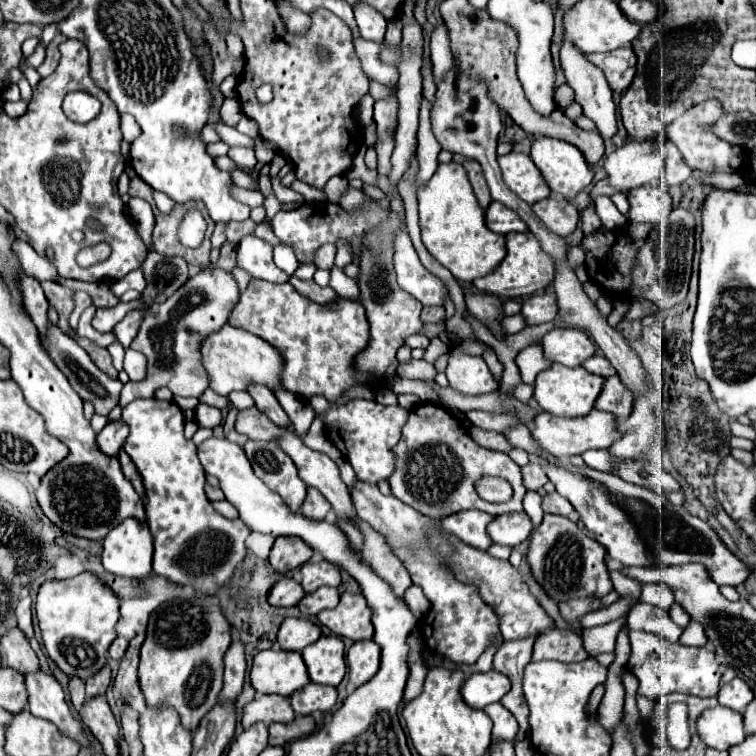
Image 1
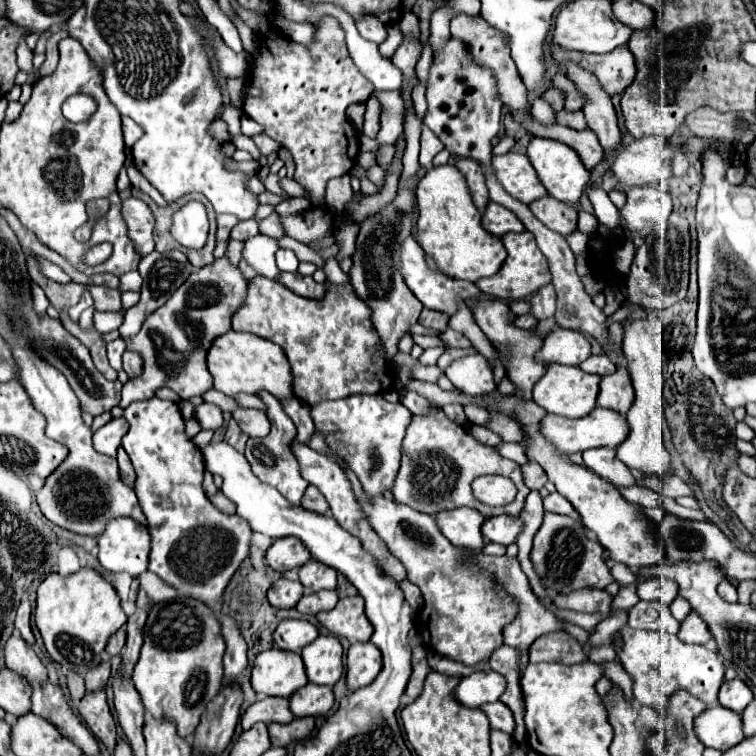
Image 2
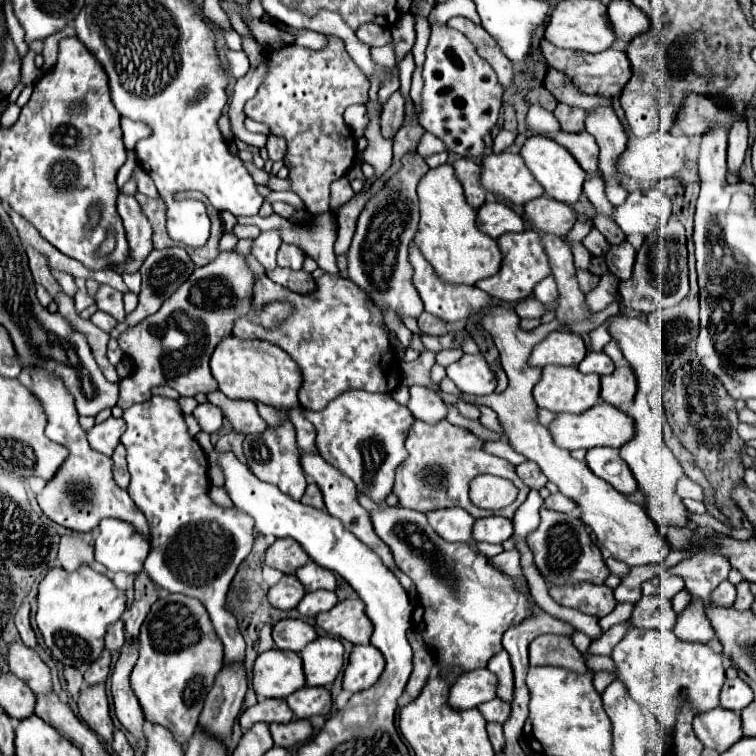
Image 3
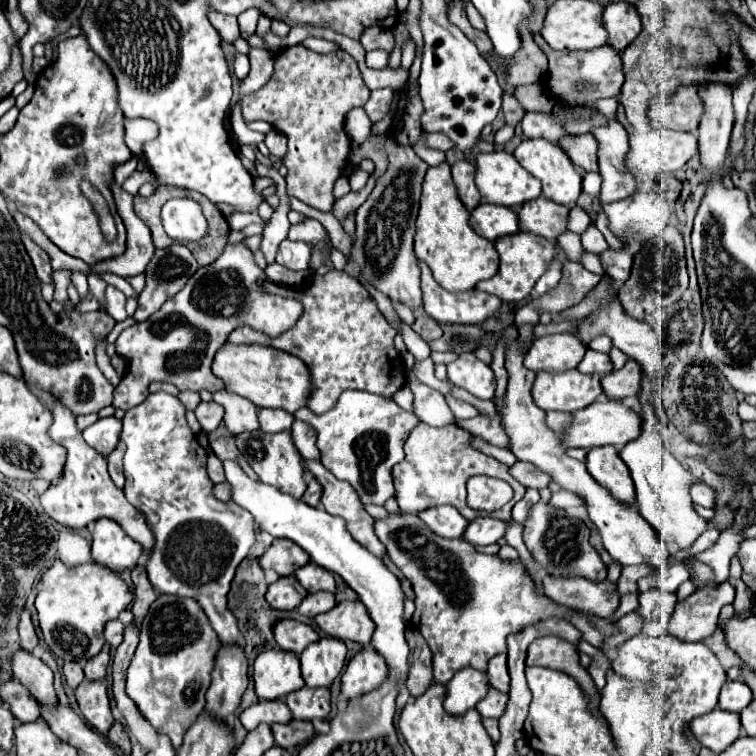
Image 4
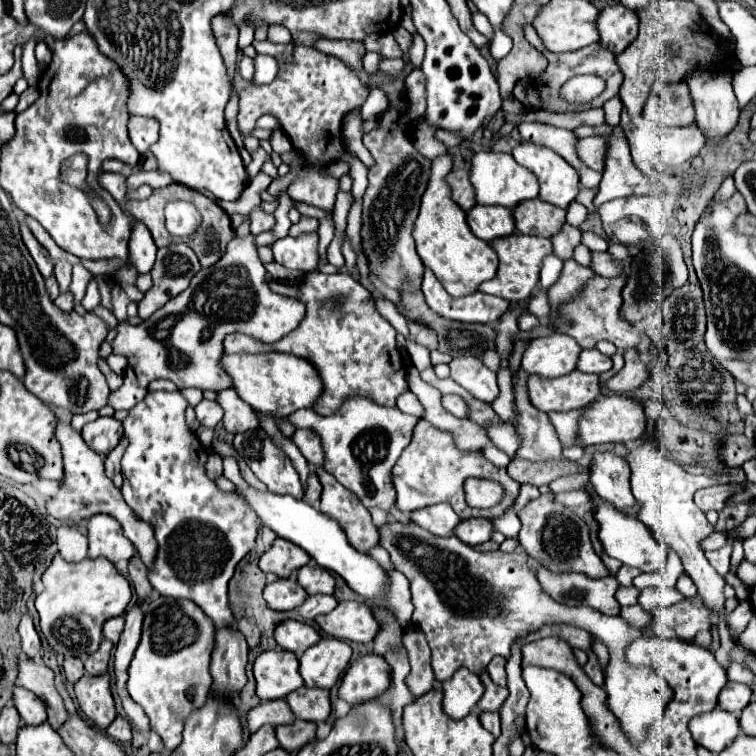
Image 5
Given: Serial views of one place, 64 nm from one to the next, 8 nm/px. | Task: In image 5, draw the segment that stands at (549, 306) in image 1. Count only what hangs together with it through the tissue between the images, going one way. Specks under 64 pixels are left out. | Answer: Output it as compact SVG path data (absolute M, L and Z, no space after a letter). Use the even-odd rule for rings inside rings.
M550 254L548 258L544 258L542 272L540 272L540 288L544 288L544 290L550 288L558 280L560 272L562 272L562 260L558 256Z

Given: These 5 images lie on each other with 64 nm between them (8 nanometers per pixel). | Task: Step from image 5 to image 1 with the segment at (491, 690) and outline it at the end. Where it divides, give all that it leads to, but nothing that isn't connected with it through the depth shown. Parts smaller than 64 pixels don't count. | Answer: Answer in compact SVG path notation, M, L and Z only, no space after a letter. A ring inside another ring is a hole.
M500 702L488 704L488 708L484 708L484 712L494 722L494 728L492 728L492 738L494 740L512 740L512 742L516 740L518 722L514 720L514 716Z

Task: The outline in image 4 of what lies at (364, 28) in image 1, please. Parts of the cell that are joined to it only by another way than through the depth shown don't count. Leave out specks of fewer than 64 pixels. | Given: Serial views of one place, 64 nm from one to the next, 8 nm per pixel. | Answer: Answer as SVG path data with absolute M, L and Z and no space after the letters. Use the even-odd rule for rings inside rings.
M372 26L368 30L364 30L362 38L360 38L364 50L386 50L386 52L392 52L394 48L394 36L390 36L388 32Z

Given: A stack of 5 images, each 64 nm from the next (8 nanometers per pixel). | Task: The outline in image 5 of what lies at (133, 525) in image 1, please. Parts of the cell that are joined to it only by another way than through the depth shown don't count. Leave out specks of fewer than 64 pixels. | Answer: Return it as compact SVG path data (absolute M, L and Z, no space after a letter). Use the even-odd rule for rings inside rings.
M108 514L92 516L88 520L88 558L108 558L112 564L128 562L136 550L132 542L122 534L120 522L112 520Z

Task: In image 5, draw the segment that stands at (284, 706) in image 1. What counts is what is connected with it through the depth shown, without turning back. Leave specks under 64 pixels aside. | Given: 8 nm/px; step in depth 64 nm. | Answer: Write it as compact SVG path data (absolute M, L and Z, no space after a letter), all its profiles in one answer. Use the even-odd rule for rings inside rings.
M270 700L262 702L260 706L252 708L246 716L250 732L256 732L260 726L270 724L270 726L280 726L280 724L292 724L296 720L294 712L286 704L286 700Z

